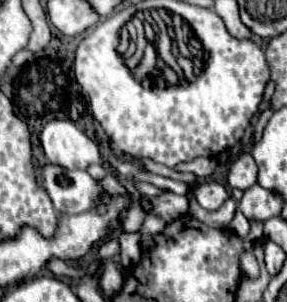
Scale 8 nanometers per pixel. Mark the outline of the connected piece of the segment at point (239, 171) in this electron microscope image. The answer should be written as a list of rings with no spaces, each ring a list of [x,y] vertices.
[[[240,153],[228,167],[228,183],[230,187],[238,189],[248,189],[256,183],[256,173],[258,165],[250,153]]]

